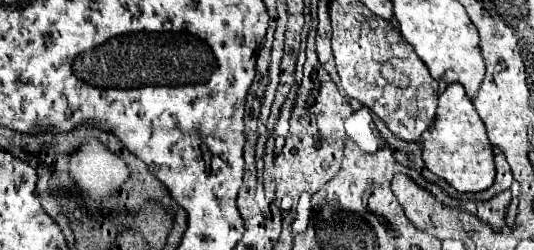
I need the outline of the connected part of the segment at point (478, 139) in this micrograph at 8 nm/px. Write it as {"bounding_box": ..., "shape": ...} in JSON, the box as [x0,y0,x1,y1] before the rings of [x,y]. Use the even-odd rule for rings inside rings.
{"bounding_box":[422,84,494,192],"shape":[[[450,84],[440,94],[434,124],[422,134],[422,160],[430,172],[446,180],[458,192],[482,192],[494,182],[494,156],[486,128],[460,84]]]}

